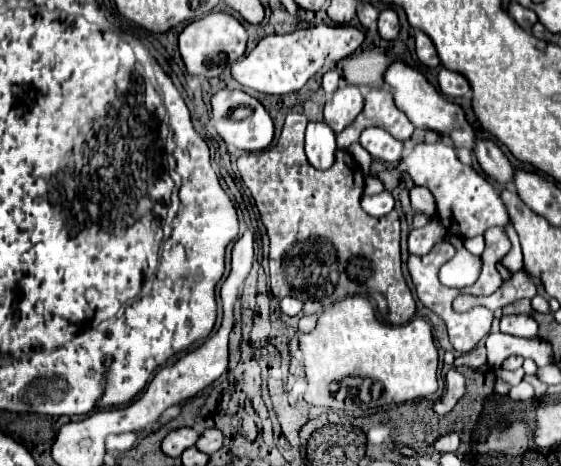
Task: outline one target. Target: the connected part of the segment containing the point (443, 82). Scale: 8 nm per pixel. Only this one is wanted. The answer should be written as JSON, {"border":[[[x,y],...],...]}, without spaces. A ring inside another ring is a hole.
{"border":[[[441,67],[439,75],[437,75],[437,81],[439,81],[439,89],[445,97],[449,99],[457,99],[457,97],[465,97],[469,95],[469,83],[465,81],[465,77],[461,77],[459,73],[453,73],[445,67]]]}

